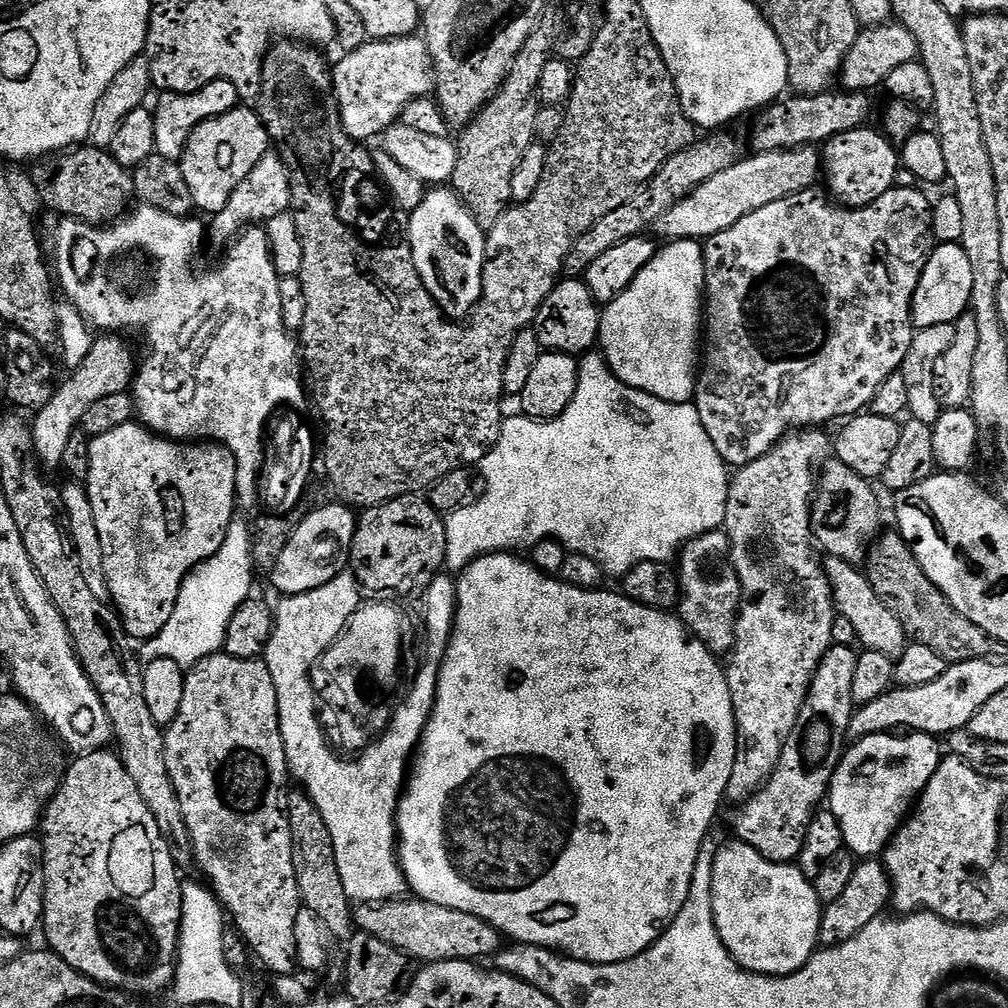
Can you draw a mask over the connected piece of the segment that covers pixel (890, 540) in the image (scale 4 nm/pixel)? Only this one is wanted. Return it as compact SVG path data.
M891 531L877 536L868 549L866 575L870 586L874 586L886 606L894 610L905 632L915 643L930 646L934 654L942 654L944 660L953 664L991 657L994 647L992 637L987 636L978 626L974 626L970 618L958 614L954 606L950 606L946 594L942 594L942 590L938 590L938 586L934 586L934 582L926 578L922 566L918 566L918 558L914 558L910 546L901 538L899 531Z

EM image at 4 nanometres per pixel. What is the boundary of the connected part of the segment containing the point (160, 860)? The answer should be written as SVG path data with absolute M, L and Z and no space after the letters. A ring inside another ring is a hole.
M112 750L85 752L77 755L76 760L67 765L60 786L55 796L48 801L42 817L42 843L44 846L44 919L42 933L48 939L47 947L59 954L74 970L96 980L102 986L119 990L137 997L148 996L151 992L167 993L176 978L176 956L180 952L180 919L182 918L182 872L176 867L170 854L170 846L166 846L166 838L162 838L162 830L158 830L158 822L154 822L154 814L150 814L150 806L142 802L142 794L138 794L138 786L134 786L134 778L120 761L119 755Z

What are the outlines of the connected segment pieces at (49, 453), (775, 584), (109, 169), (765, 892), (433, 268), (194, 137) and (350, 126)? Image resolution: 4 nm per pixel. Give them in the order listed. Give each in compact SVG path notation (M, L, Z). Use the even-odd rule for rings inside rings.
M104 334L93 339L90 354L74 368L71 373L73 376L64 385L61 383L50 402L35 413L36 421L31 421L30 424L34 450L45 469L61 467L70 436L81 427L83 416L94 402L101 401L106 395L128 392L131 389L138 360L137 357L132 357L132 348L124 340L127 339L116 334Z
M800 430L795 434L789 434L775 444L762 458L750 462L745 468L735 469L728 485L728 501L726 502L726 518L723 531L728 534L728 545L732 547L732 565L740 579L740 611L736 613L736 641L732 651L726 660L726 675L730 686L730 698L734 706L734 718L736 719L736 757L734 758L734 770L730 770L730 782L726 793L727 799L747 802L752 795L762 787L772 776L780 755L784 749L784 743L790 738L794 726L798 722L798 714L802 710L804 700L808 696L808 688L812 684L814 674L822 662L822 658L828 649L832 647L832 631L834 630L834 618L838 615L836 605L832 603L832 587L824 573L824 565L821 557L816 557L817 549L814 547L812 535L812 502L818 487L818 472L821 467L833 455L834 444L824 430Z
M77 146L65 151L57 164L52 158L41 159L32 172L36 188L46 203L53 204L61 212L61 217L93 226L114 224L133 207L132 200L136 196L133 173L123 168L111 151L100 146L88 147Z
M735 838L729 839L727 842L721 843L720 849L716 851L714 858L714 886L712 887L712 917L716 923L716 929L720 935L720 940L726 946L726 950L738 962L740 968L746 969L748 972L756 972L760 976L789 976L794 974L800 968L805 968L808 960L818 951L820 944L820 918L822 915L822 905L818 894L816 893L816 885L804 877L802 870L795 864L775 864L766 858L762 858L762 854L758 854L758 850L754 850L754 846L746 846L746 842Z
M436 186L407 217L412 261L437 306L453 322L464 322L475 312L484 293L485 229L460 203L455 191Z
M237 106L226 114L202 122L190 134L184 154L178 161L186 186L190 186L193 205L207 214L222 211L226 202L230 202L230 194L242 186L246 174L262 162L268 151L268 131L255 107Z
M419 35L399 36L396 40L372 40L367 43L361 43L356 46L361 48L346 53L331 69L332 90L340 105L340 120L346 134L357 142L368 142L371 136L379 137L401 119L408 103L427 97L434 88L432 56L428 53L427 43Z

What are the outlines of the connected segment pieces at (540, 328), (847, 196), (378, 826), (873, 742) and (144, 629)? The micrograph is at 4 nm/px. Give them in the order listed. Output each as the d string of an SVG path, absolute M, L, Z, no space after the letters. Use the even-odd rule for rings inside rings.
M564 278L556 283L554 290L540 303L534 321L534 331L540 340L541 349L549 352L567 352L579 357L597 347L600 338L601 305L590 294L588 285L580 278Z
M872 126L838 134L822 148L822 176L825 181L828 179L827 191L846 208L864 208L882 198L897 183L896 171L899 173L901 168L902 156L897 145Z
M345 570L338 573L333 580L326 582L326 586L318 586L318 590L310 590L306 594L294 594L293 596L283 597L275 605L274 611L276 614L276 621L274 622L274 630L272 631L272 637L270 642L266 646L264 655L262 657L264 664L270 670L270 678L274 678L274 690L278 694L278 722L280 723L280 729L282 730L282 742L286 746L286 758L288 759L289 773L294 777L301 789L308 793L308 797L312 799L314 804L318 806L318 814L322 814L323 820L326 821L326 826L330 830L330 838L334 838L334 858L338 862L338 874L342 874L342 886L346 886L346 894L348 899L356 904L380 904L383 900L394 900L403 897L405 893L409 891L408 879L404 877L404 872L400 869L400 861L398 859L398 833L396 831L396 808L400 804L400 798L406 788L406 777L410 772L410 761L413 759L414 753L417 748L420 747L420 739L422 734L426 730L426 726L430 722L432 717L432 711L434 710L434 702L436 701L436 691L438 690L438 682L436 679L440 676L440 664L444 660L444 655L448 649L448 644L452 640L452 626L456 622L456 580L451 575L441 574L434 578L432 587L430 589L430 597L432 596L432 605L430 605L430 611L433 614L434 624L434 648L431 651L429 657L429 665L426 669L426 674L422 675L422 678L416 684L415 692L412 692L412 701L409 703L409 709L404 709L400 712L399 716L396 716L395 723L392 725L392 730L388 731L386 736L382 738L382 742L379 746L372 746L370 751L366 754L362 754L357 761L354 762L342 762L338 758L332 755L328 747L326 746L326 736L324 733L324 727L320 724L319 714L314 710L314 702L316 701L316 695L314 690L310 688L310 681L308 675L314 672L314 669L319 665L321 656L327 652L331 644L336 642L336 639L340 637L344 632L344 628L348 625L348 619L360 608L362 603L362 589L357 582L355 576L351 571Z
M924 732L881 734L855 741L840 757L840 765L832 775L832 785L828 787L826 797L827 807L834 814L834 818L838 818L838 826L842 826L844 848L857 858L879 857L892 841L892 835L904 823L914 801L924 791L930 778L934 778L934 770L938 770L941 759L941 741L937 737L927 736Z
M139 422L126 423L114 430L91 437L89 446L89 476L86 481L88 497L94 506L94 522L98 526L98 538L102 538L102 562L106 566L106 582L112 595L114 611L128 635L136 642L153 640L170 622L174 606L178 602L180 587L189 572L193 572L204 560L209 560L224 545L228 527L238 512L238 489L236 486L236 458L229 448L215 442L177 442L144 427Z

